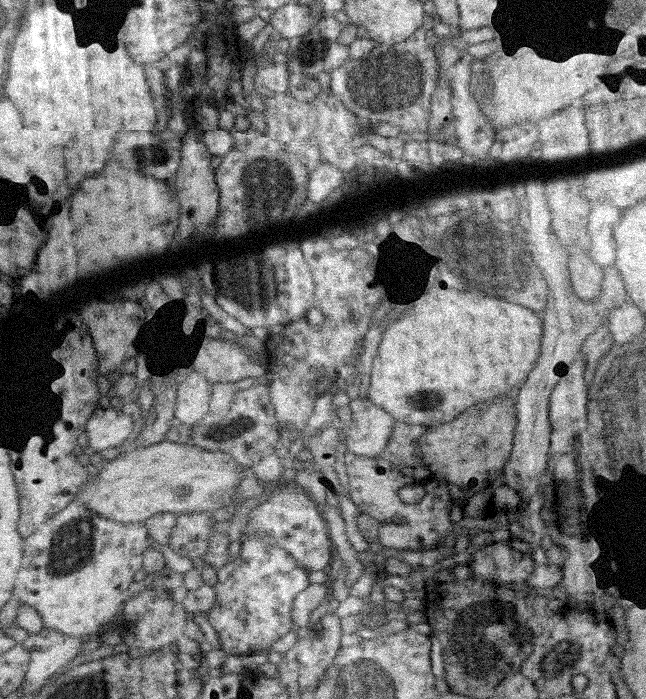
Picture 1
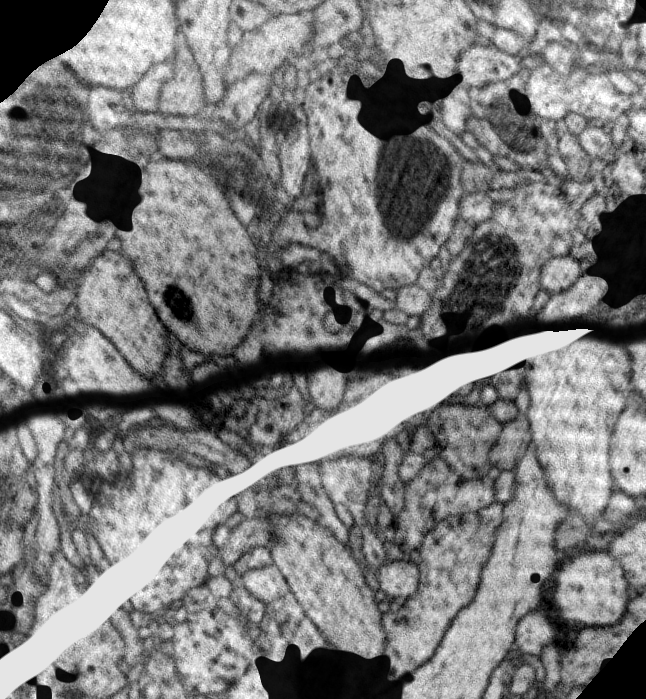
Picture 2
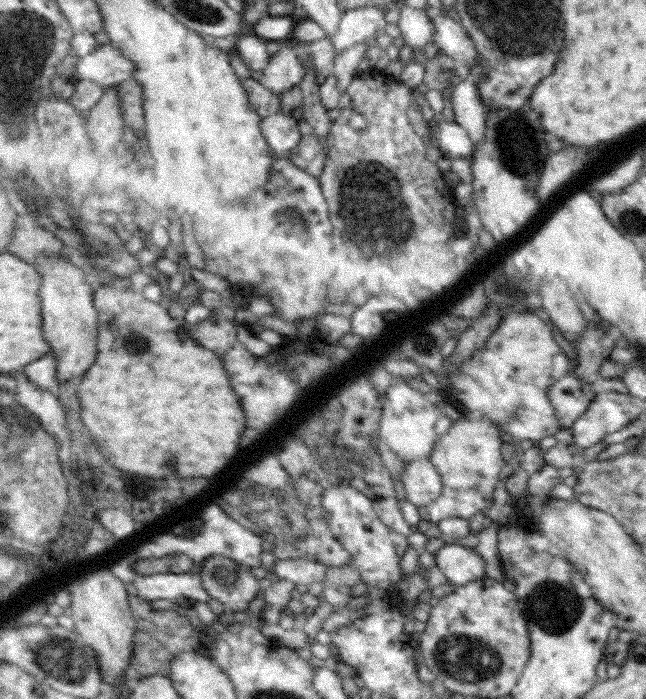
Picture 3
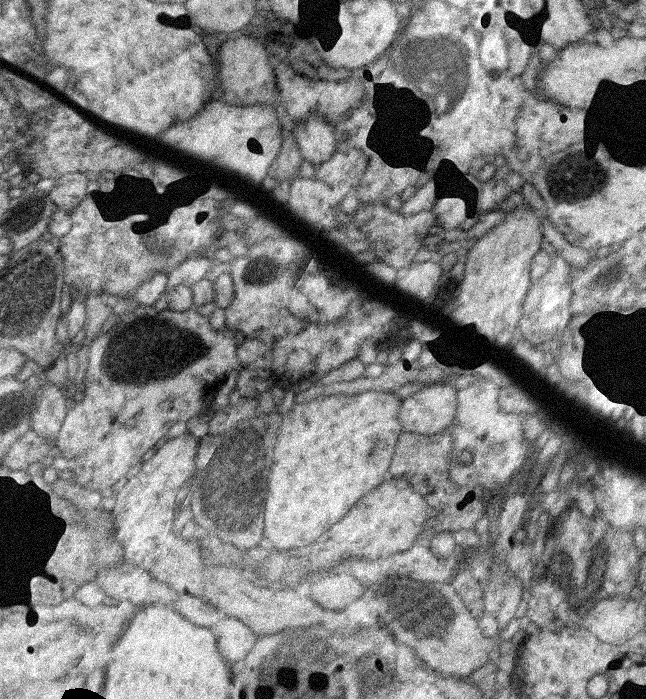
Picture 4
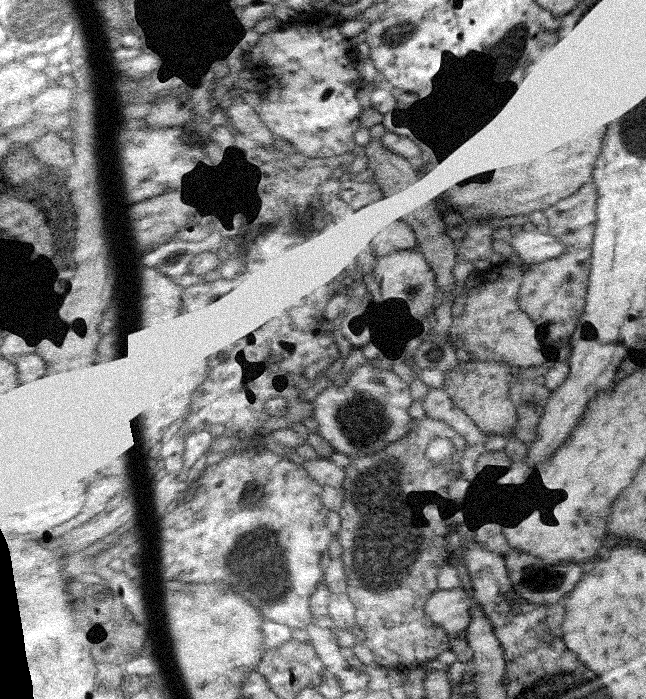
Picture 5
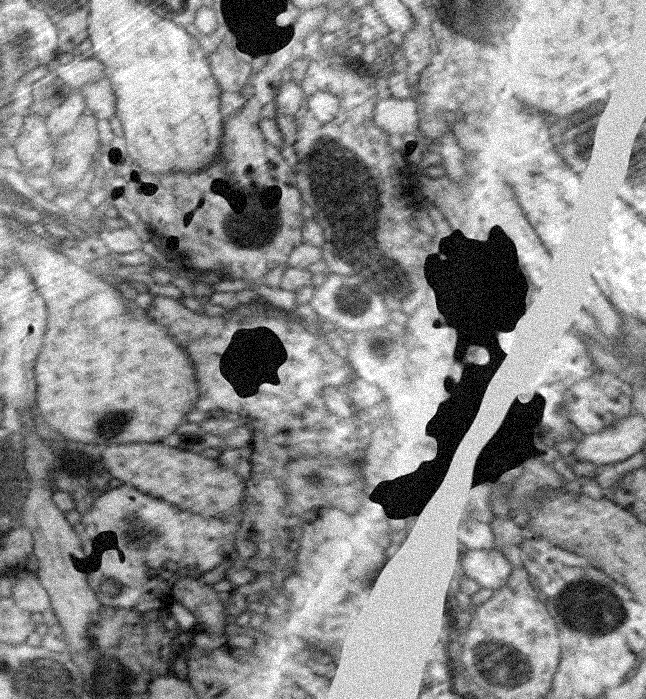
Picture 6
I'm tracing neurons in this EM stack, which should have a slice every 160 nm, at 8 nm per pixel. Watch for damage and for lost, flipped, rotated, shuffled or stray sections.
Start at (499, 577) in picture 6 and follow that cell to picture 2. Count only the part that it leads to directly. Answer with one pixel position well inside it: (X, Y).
(265, 585)

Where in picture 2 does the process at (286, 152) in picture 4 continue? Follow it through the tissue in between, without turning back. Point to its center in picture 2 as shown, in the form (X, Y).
(516, 439)

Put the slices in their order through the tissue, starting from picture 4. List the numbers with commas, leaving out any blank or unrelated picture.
4, 1, 2, 5, 6, 3

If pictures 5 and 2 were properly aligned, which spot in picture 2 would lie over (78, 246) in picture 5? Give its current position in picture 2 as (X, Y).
(52, 222)

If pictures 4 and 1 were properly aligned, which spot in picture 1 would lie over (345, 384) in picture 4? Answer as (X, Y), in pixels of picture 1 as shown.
(368, 346)

